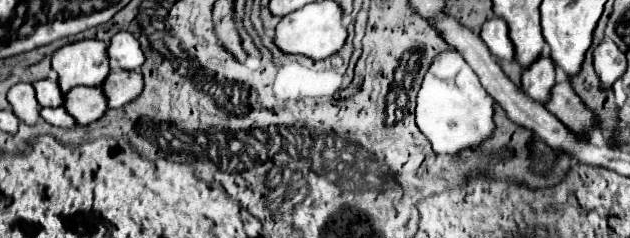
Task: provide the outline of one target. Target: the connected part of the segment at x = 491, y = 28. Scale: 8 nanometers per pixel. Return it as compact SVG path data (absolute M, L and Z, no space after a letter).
M493 17L493 19L485 21L483 29L481 29L481 39L485 41L485 45L489 47L489 51L497 59L511 61L515 57L513 41L509 39L509 27L507 27L507 23L503 19Z

